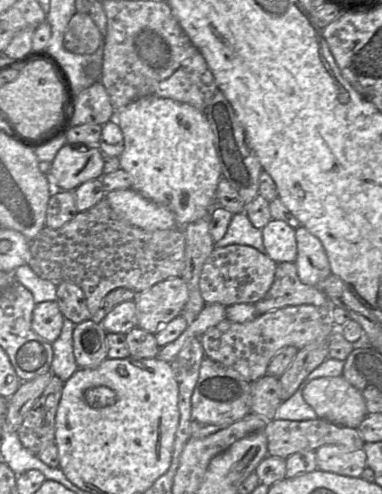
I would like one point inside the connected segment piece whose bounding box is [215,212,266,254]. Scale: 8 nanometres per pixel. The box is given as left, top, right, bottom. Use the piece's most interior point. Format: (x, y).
(240, 230)

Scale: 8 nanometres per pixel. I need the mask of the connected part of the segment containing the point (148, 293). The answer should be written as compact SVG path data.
M182 277L168 278L136 294L138 327L155 334L182 314L188 301L188 288Z

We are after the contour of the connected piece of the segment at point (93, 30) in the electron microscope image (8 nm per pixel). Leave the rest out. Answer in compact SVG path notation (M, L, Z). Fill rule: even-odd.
M76 12L70 19L63 37L63 46L71 53L94 53L100 44L101 33L89 14Z

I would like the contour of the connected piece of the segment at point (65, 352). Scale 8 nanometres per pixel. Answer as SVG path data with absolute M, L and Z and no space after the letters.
M64 318L64 324L58 339L53 342L53 360L51 372L64 383L78 370L73 351L73 330L75 324Z

